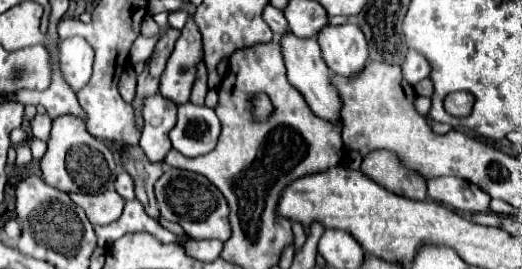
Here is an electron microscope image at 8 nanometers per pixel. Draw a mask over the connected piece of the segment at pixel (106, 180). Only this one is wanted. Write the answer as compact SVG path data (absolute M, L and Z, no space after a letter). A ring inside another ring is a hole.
M61 116L53 120L53 130L47 140L47 152L41 158L41 172L43 180L49 186L83 194L99 194L107 190L117 176L113 152L109 152L109 148L105 148L101 140L91 136L85 124L75 116Z

